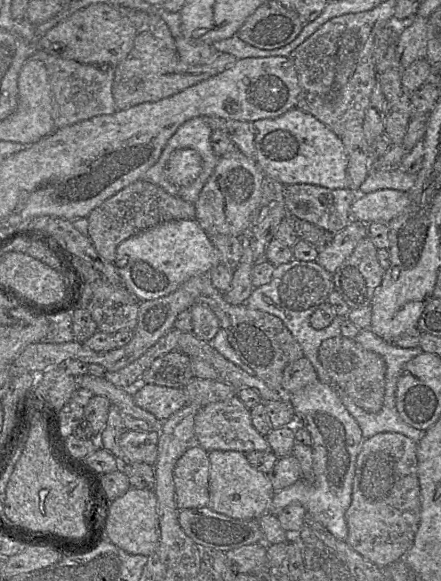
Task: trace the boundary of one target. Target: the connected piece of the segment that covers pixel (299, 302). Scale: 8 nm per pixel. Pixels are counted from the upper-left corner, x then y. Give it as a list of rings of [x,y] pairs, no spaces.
[[[294,258],[288,263],[276,266],[270,283],[254,288],[244,304],[279,317],[302,347],[304,356],[311,362],[319,380],[336,391],[330,384],[328,372],[319,360],[319,348],[323,341],[341,335],[341,324],[347,317],[337,316],[328,327],[321,330],[313,328],[310,324],[312,314],[321,304],[327,302],[334,289],[332,277],[333,275],[317,261],[301,261]]]

